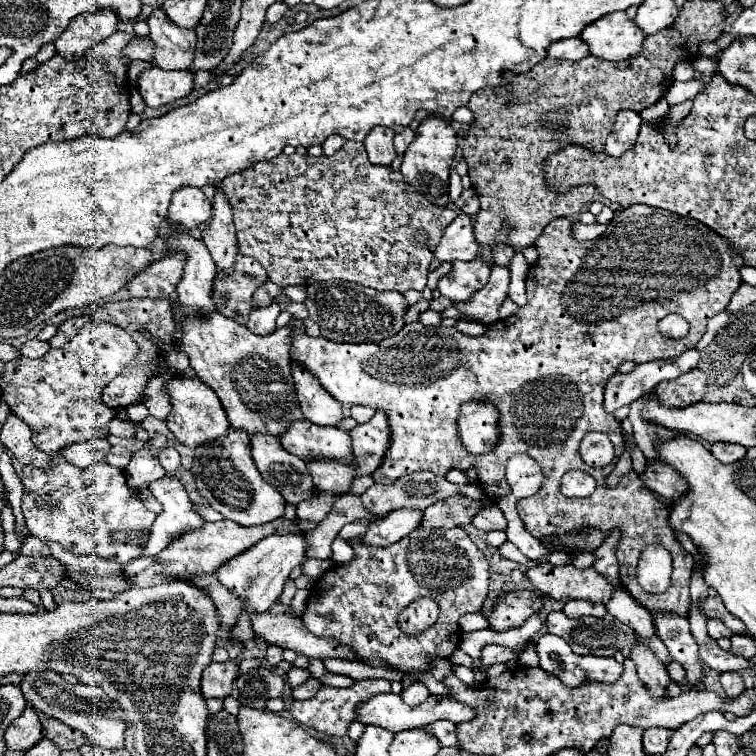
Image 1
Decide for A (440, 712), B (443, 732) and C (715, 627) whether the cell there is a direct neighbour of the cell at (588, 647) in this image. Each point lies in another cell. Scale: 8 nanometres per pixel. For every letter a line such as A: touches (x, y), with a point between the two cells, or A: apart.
A: apart
B: apart
C: apart

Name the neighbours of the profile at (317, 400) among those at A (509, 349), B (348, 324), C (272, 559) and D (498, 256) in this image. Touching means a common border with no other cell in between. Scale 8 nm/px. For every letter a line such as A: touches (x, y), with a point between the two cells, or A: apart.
A: touches (317, 379)
B: apart
C: apart
D: apart

